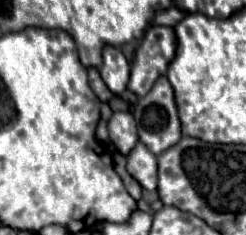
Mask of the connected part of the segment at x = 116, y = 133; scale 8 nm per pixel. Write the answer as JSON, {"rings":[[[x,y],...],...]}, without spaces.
{"rings":[[[114,112],[108,120],[108,134],[118,152],[126,156],[138,142],[138,132],[134,130],[134,116],[130,112]]]}

